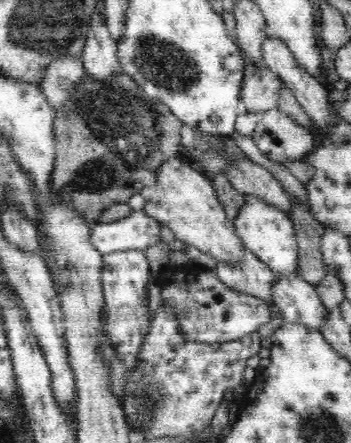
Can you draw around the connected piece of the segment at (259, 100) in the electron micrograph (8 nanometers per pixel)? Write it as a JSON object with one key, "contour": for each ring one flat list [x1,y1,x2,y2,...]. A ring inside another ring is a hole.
{"contour":[[262,67,253,75,245,76,240,98,248,112,269,111,277,107,282,87,280,76]]}

